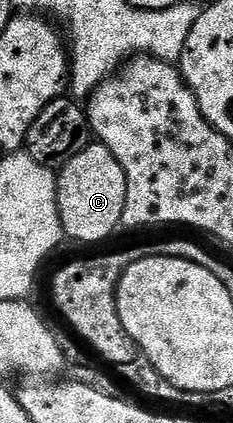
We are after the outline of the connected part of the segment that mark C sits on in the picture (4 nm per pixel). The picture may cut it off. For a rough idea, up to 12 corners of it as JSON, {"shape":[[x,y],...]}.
{"shape":[[92,141],[57,174],[63,233],[103,242],[123,221],[127,181]]}

